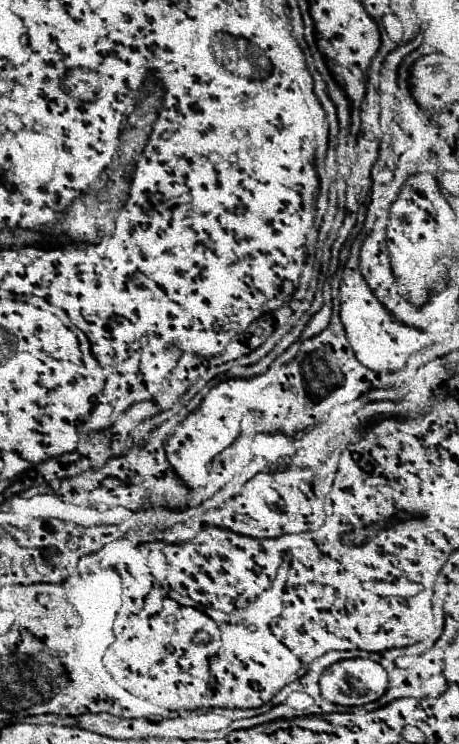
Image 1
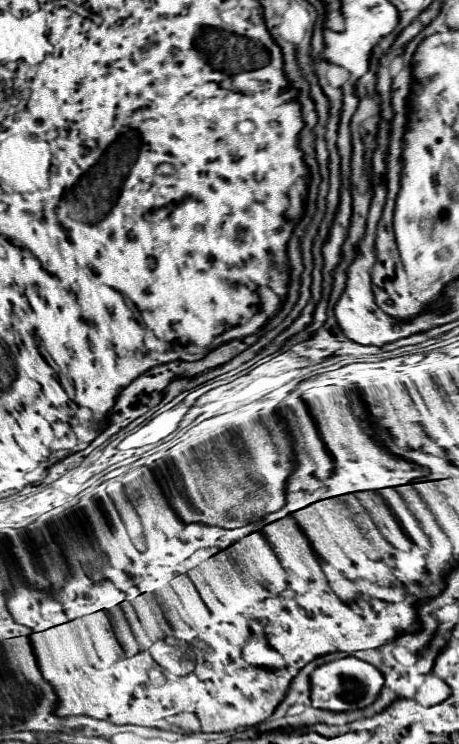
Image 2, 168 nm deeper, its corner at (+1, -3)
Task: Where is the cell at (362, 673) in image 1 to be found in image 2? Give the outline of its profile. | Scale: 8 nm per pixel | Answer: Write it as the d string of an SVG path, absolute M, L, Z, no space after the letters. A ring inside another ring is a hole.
M343 657L337 661L323 663L311 673L309 681L311 681L311 705L317 709L329 709L329 711L363 709L377 699L383 687L383 675L373 665L357 657Z

